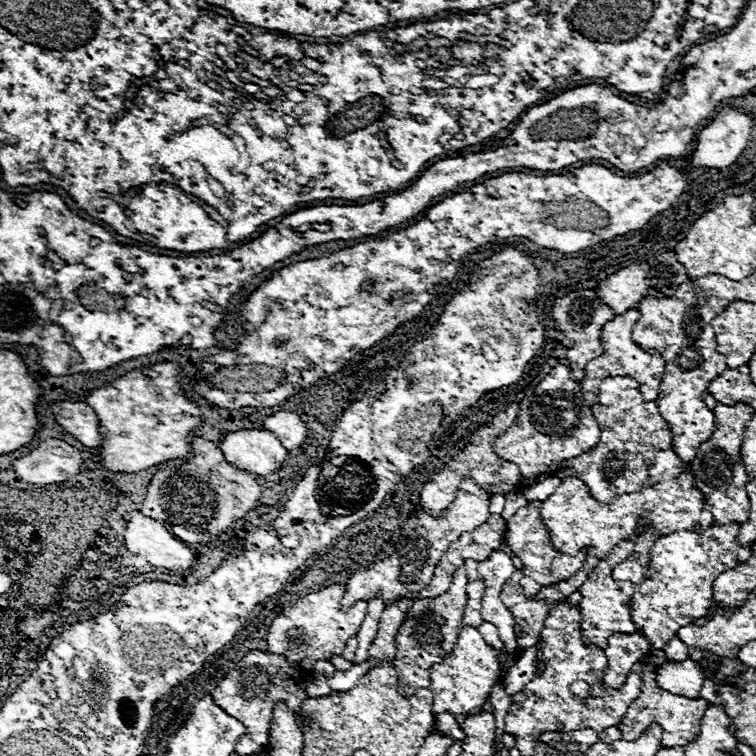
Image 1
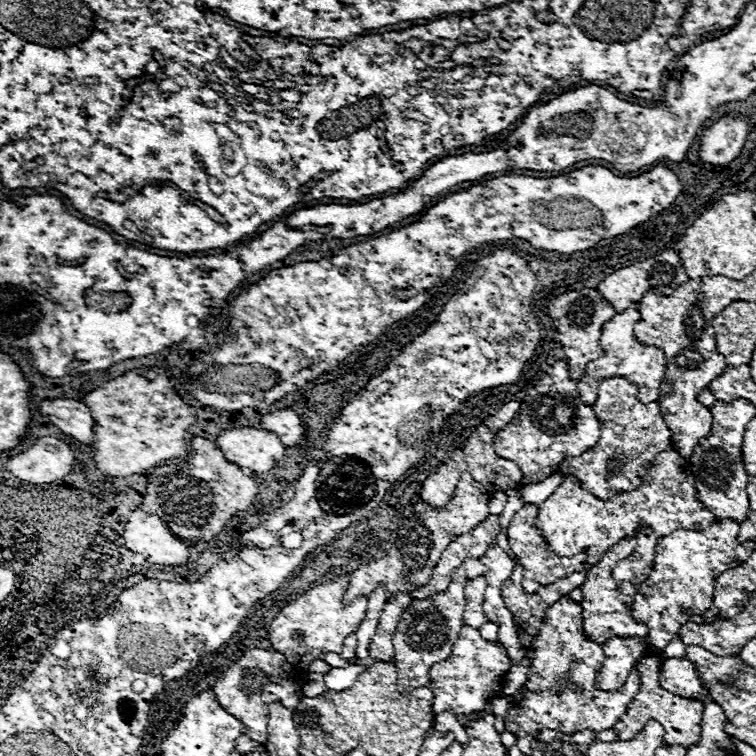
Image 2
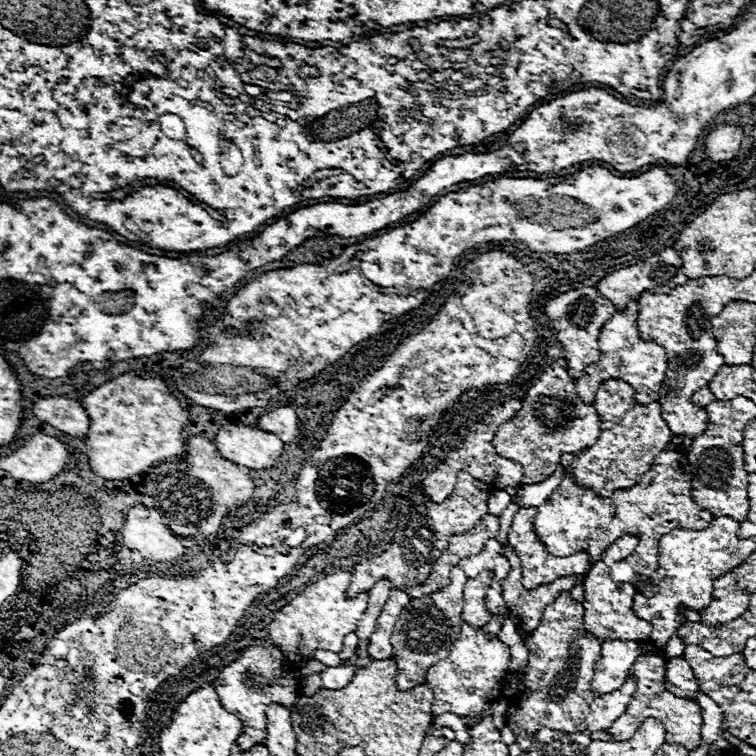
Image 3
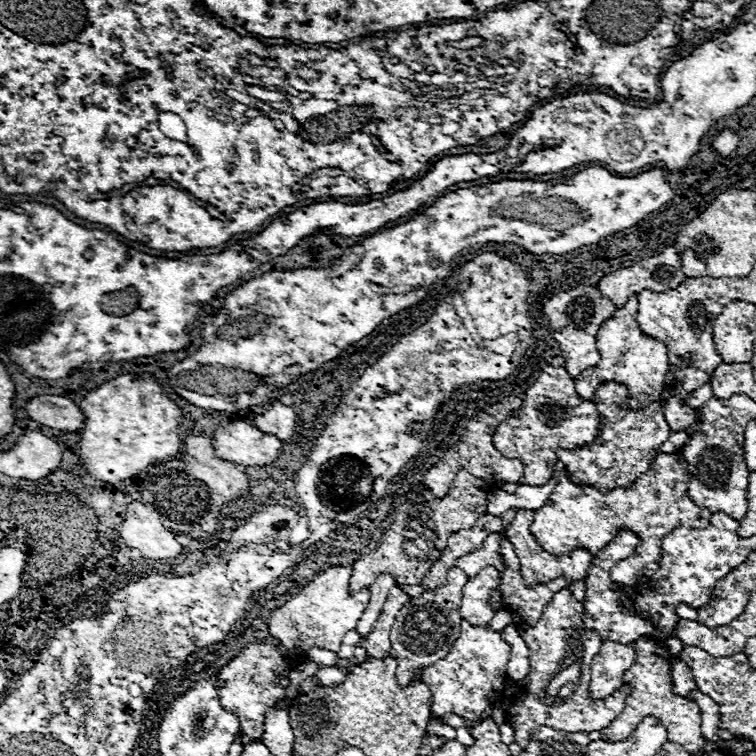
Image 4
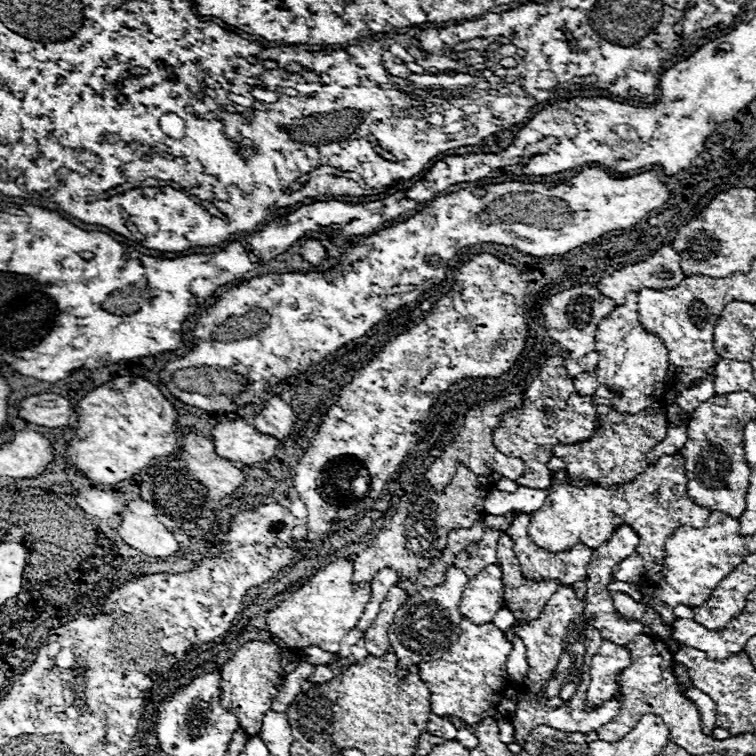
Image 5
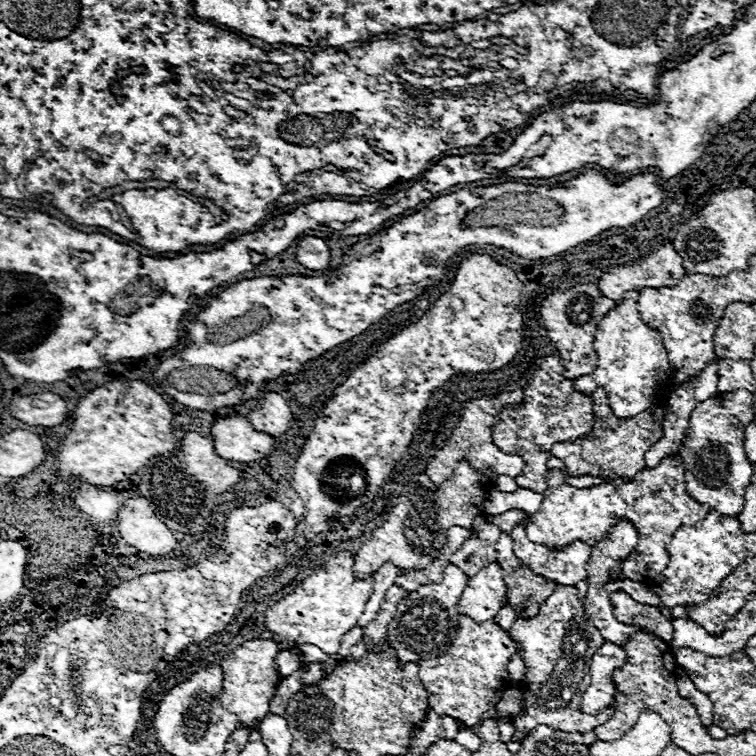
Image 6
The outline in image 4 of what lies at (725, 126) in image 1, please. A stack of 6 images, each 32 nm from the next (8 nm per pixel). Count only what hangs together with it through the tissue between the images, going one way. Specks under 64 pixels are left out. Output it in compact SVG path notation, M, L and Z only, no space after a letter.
M722 130L712 138L712 146L718 150L720 156L732 156L732 152L738 146L738 136L730 130Z

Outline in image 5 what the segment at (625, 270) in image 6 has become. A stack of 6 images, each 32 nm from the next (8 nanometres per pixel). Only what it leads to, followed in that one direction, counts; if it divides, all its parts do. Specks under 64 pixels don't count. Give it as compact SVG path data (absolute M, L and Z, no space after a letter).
M662 246L648 260L604 274L600 278L598 290L612 298L616 306L620 306L624 302L624 294L628 292L640 292L642 288L662 290L680 284L684 280L680 262L682 258L672 246Z

